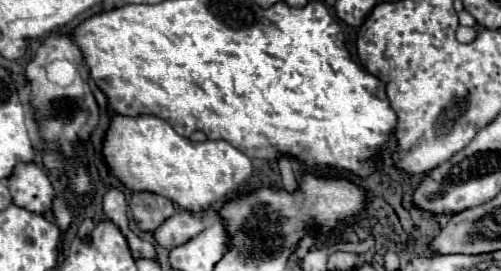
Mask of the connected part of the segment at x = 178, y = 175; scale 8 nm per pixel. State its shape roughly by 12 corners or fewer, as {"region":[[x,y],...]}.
{"region":[[110,114],[102,156],[128,190],[190,212],[252,174],[228,142]]}

